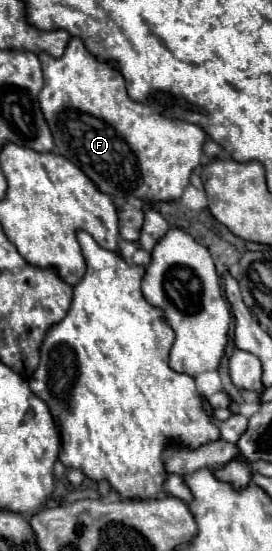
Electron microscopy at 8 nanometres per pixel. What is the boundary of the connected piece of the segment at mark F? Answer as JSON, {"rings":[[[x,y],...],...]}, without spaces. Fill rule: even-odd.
{"rings":[[[80,37],[70,39],[62,57],[54,59],[48,53],[38,53],[38,59],[44,71],[44,87],[38,101],[44,119],[52,131],[56,151],[60,155],[80,167],[98,185],[98,189],[110,197],[158,201],[182,197],[184,187],[190,183],[190,173],[200,165],[202,145],[206,141],[206,133],[202,127],[164,117],[162,101],[132,101],[126,93],[126,85],[122,73],[118,71],[118,65],[114,61],[100,61],[98,57],[94,57]]]}

